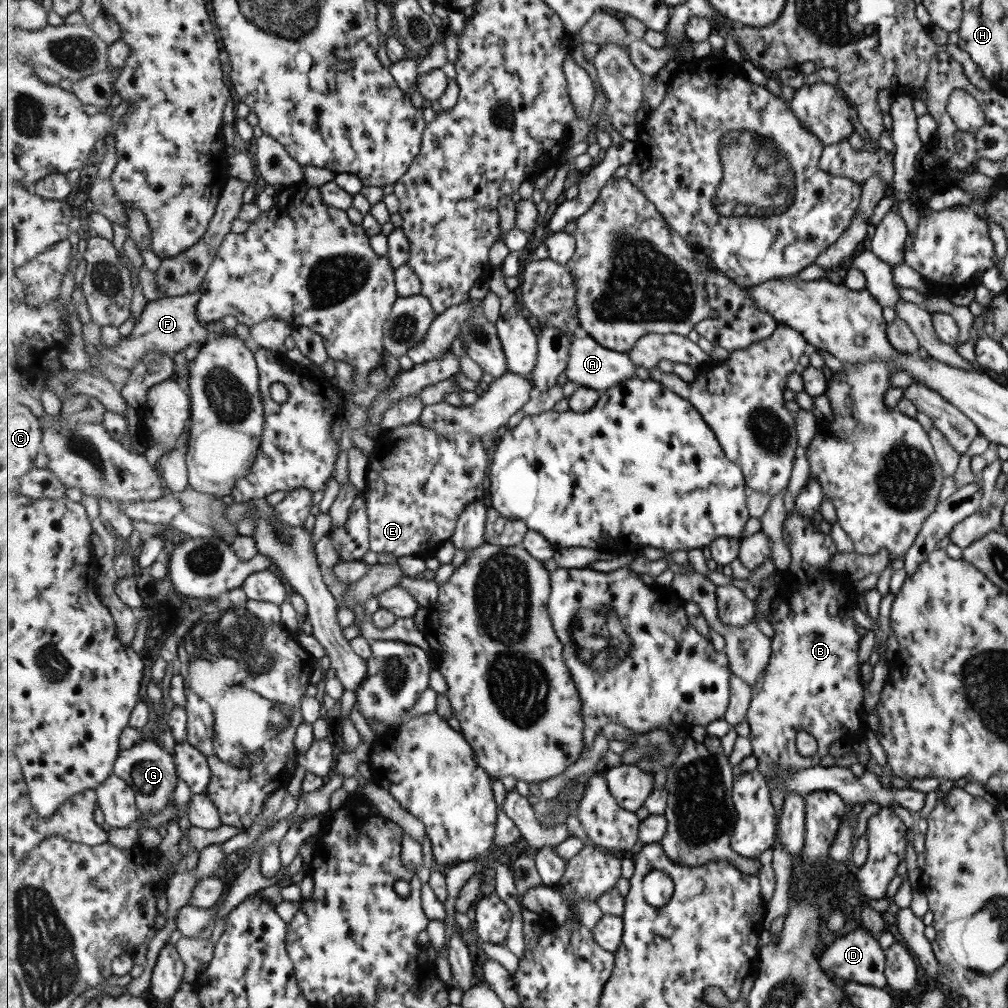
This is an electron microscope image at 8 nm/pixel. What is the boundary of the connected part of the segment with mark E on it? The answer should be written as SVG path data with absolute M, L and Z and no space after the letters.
M420 419L409 424L402 424L399 428L387 427L385 429L384 433L382 433L381 442L386 449L386 454L379 456L379 458L375 458L377 466L373 464L371 470L368 470L367 474L369 489L365 497L367 514L370 520L370 550L376 553L384 552L393 558L402 558L405 556L430 558L431 556L436 556L444 542L449 541L454 535L460 514L467 510L468 506L471 505L473 501L480 501L487 495L489 486L488 477L492 462L487 453L487 449L485 450L483 442L479 439L480 437L481 436L471 436L468 432L460 432L458 436L453 436L453 434L450 434L450 436L440 436L432 427L425 426L424 422L420 422Z

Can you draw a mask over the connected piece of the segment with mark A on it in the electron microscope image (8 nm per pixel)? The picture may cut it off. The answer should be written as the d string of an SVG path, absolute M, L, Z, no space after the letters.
M587 334L585 337L573 339L565 374L568 380L578 386L604 391L633 378L637 374L635 372L637 367L639 366L636 366L636 363L632 361L631 354L624 351L609 350L609 347L597 342Z

